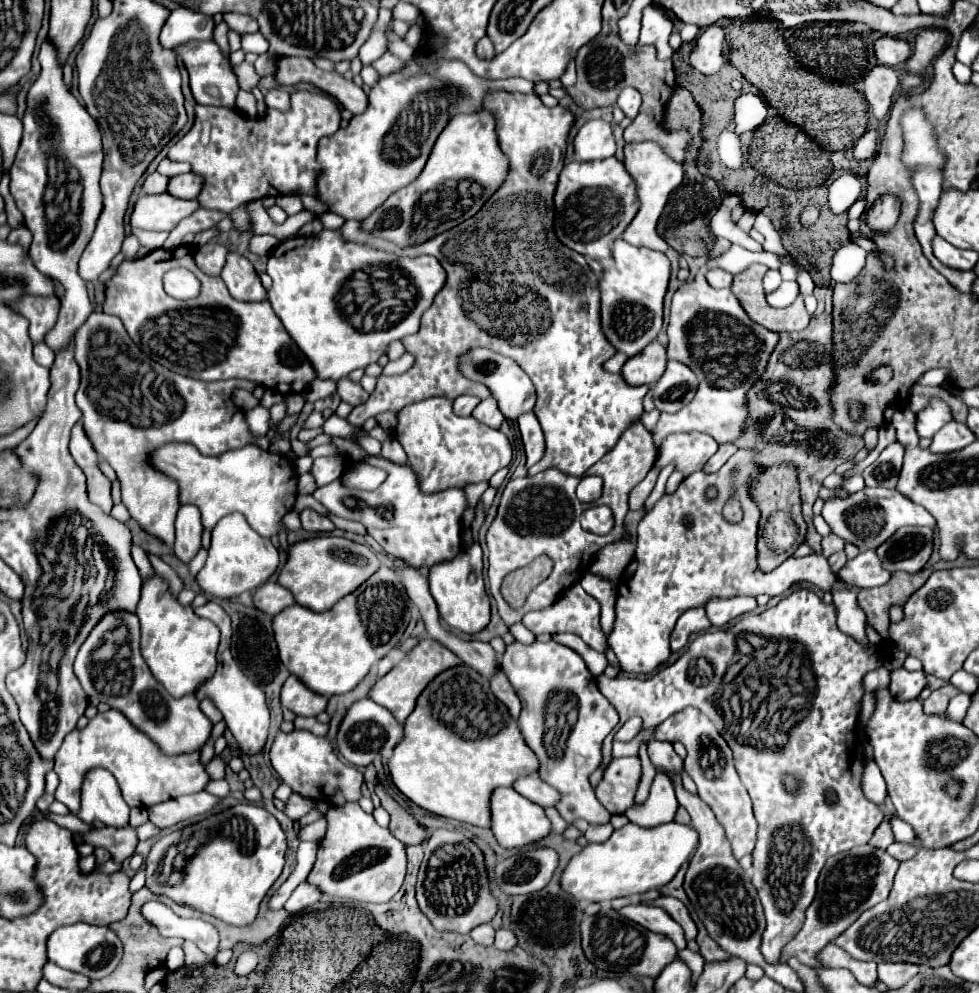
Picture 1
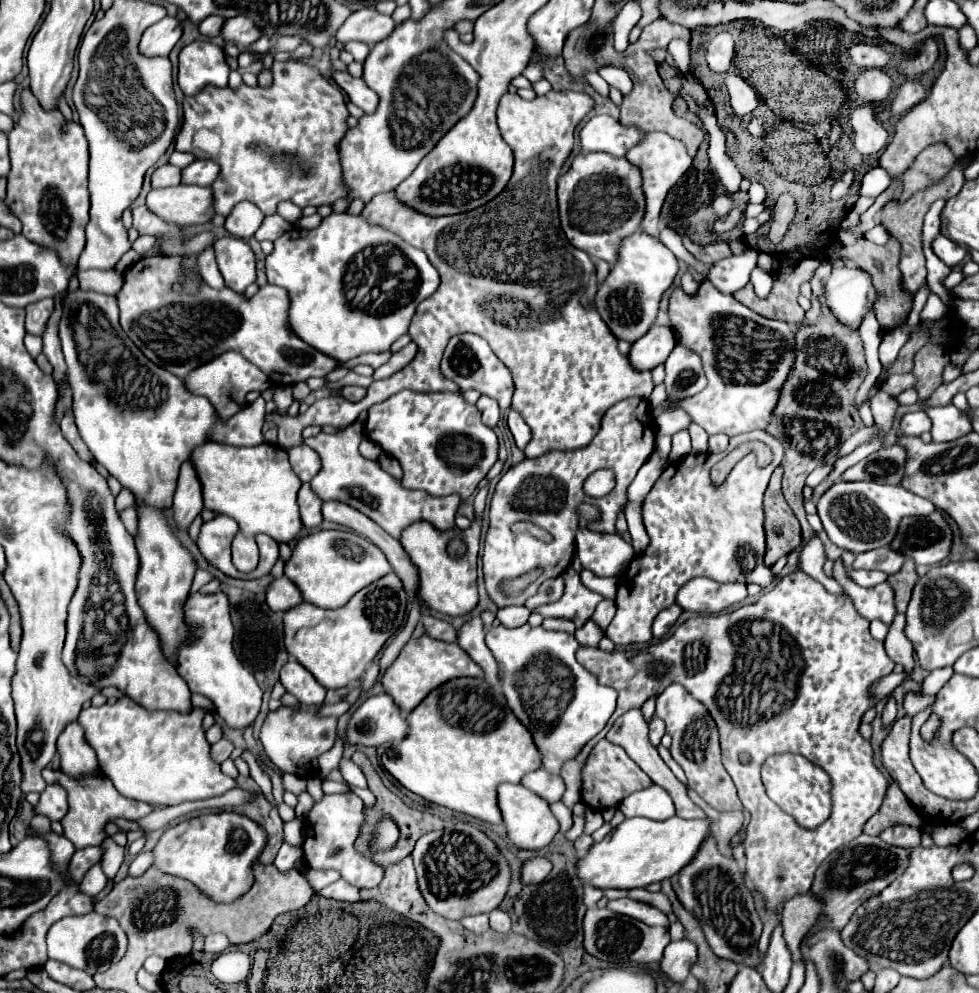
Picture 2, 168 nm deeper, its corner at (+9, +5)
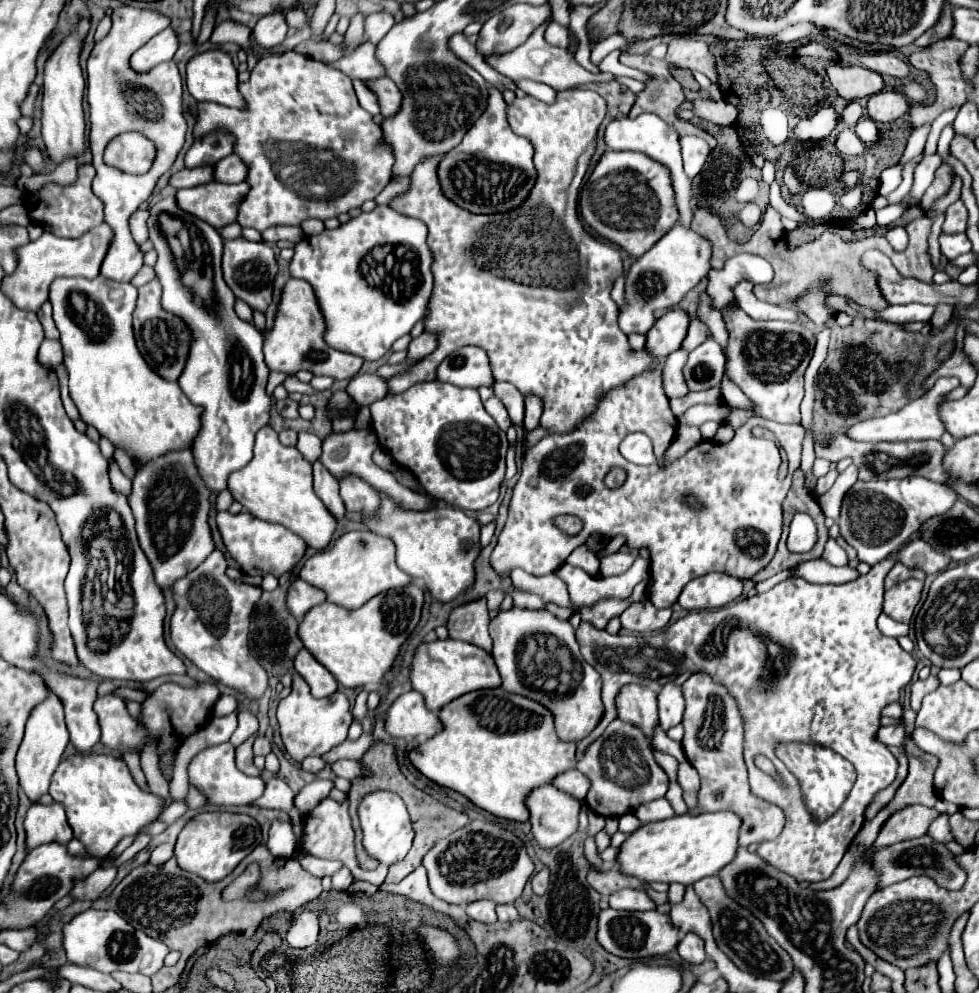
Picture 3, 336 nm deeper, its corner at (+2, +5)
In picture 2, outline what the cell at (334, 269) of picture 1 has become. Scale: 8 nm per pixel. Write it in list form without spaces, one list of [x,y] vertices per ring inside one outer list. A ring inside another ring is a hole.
[[[331,214],[313,230],[293,228],[285,232],[273,242],[273,252],[265,258],[265,274],[269,284],[281,286],[289,294],[289,328],[311,348],[317,348],[339,364],[365,352],[387,352],[407,332],[417,304],[429,298],[439,286],[439,274],[423,250],[351,214]]]

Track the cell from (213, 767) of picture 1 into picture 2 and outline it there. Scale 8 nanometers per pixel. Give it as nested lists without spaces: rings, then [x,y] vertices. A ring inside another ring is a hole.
[[[223,738],[223,740],[219,740],[217,744],[211,746],[211,756],[213,756],[213,760],[215,760],[217,764],[221,764],[225,758],[229,758],[231,750],[233,750],[233,744]]]

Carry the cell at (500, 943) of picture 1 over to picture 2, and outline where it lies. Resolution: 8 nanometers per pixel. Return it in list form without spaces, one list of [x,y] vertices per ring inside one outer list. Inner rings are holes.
[[[495,908],[491,914],[489,914],[489,926],[491,930],[495,932],[501,932],[501,934],[509,934],[511,932],[511,920],[507,916],[507,912]]]

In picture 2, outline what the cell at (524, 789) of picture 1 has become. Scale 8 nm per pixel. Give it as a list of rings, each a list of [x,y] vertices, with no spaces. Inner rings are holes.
[[[541,768],[535,772],[529,772],[527,776],[523,776],[521,784],[525,788],[529,788],[531,792],[535,792],[537,796],[541,796],[547,802],[557,802],[561,800],[563,792],[565,792],[565,784],[561,776],[551,776],[549,772],[543,772]]]

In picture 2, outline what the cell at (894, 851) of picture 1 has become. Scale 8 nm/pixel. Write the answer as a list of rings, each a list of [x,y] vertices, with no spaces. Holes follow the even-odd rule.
[[[891,826],[881,834],[881,840],[899,848],[915,848],[919,846],[921,832],[919,828],[911,828],[911,826]]]

